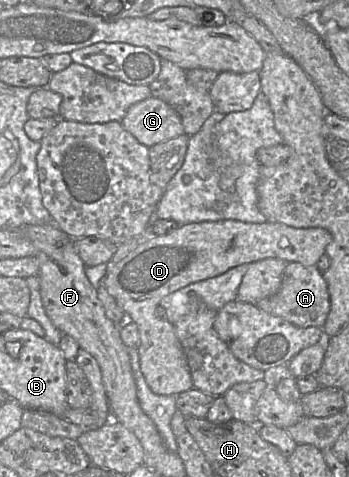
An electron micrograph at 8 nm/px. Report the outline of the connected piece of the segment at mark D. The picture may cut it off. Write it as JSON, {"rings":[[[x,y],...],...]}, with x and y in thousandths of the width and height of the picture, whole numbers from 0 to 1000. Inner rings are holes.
{"rings":[[[679,461],[542,468],[481,491],[415,499],[304,572],[292,593],[395,686],[401,771],[433,820],[450,828],[510,828],[556,811],[499,681],[447,658],[467,623],[682,556],[765,541],[908,558],[951,501],[948,488],[917,476],[842,478],[771,463],[739,470]]]}

